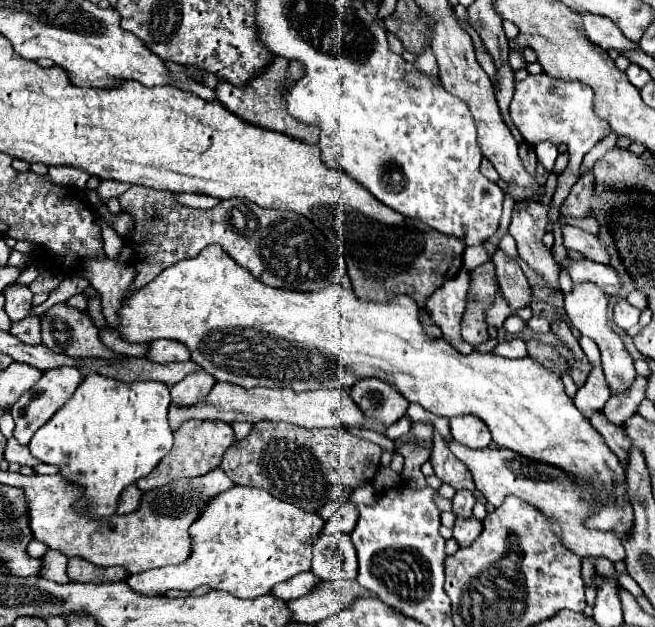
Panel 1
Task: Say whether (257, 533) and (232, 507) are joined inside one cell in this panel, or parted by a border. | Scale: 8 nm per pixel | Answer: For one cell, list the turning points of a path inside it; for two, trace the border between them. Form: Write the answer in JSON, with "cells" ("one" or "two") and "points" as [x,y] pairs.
{"cells":"one","points":[[262,527],[242,516]]}

